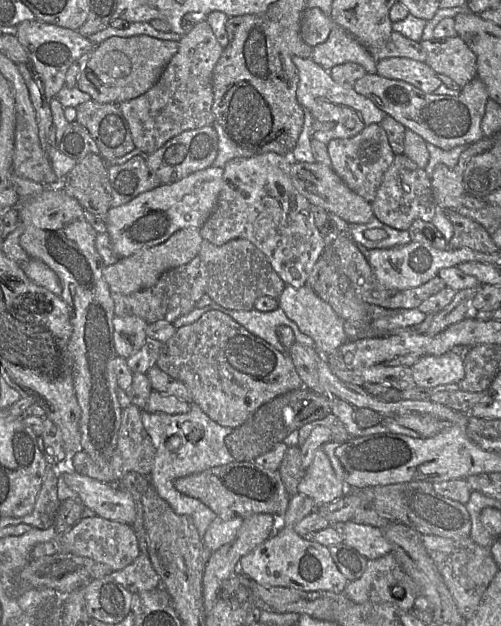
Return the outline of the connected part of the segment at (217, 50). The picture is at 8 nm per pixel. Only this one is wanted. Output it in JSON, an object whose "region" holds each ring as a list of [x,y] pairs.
{"region":[[[200,19],[190,32],[182,35],[178,45],[177,53],[147,92],[118,104],[128,122],[135,148],[141,151],[141,155],[155,152],[183,131],[213,124],[212,74],[224,48],[204,19]]]}

